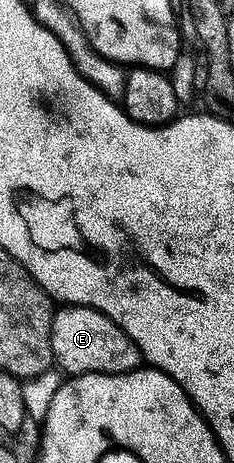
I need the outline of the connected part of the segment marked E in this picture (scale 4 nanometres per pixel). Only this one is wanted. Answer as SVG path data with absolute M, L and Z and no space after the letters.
M66 305L55 310L52 349L55 364L70 377L127 375L129 371L139 370L144 363L142 350L132 341L132 337L128 337L128 333L124 333L124 329L116 325L116 321L91 307Z

